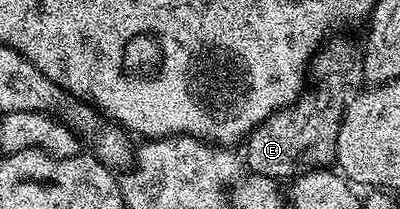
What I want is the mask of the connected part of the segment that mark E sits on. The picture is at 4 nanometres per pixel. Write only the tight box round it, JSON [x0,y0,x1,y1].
[245,38,363,181]

